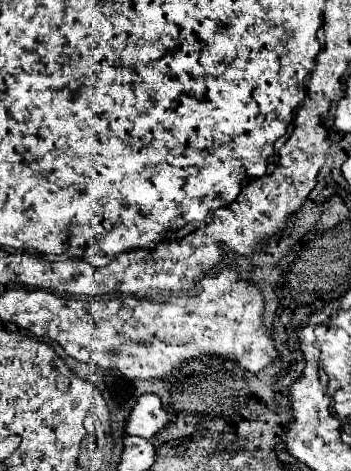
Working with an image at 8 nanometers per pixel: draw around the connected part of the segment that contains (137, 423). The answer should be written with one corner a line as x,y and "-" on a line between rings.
141,395
127,421
127,435
151,439
169,425
169,413
159,395

